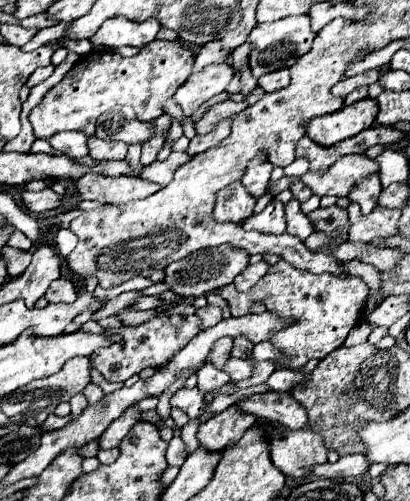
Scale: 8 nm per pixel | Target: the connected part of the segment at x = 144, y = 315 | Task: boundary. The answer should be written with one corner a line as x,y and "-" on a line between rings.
124,308
120,310
117,315
121,318
124,324
126,323
126,325
136,326
156,316
157,311
156,310
134,311
131,310
130,308

